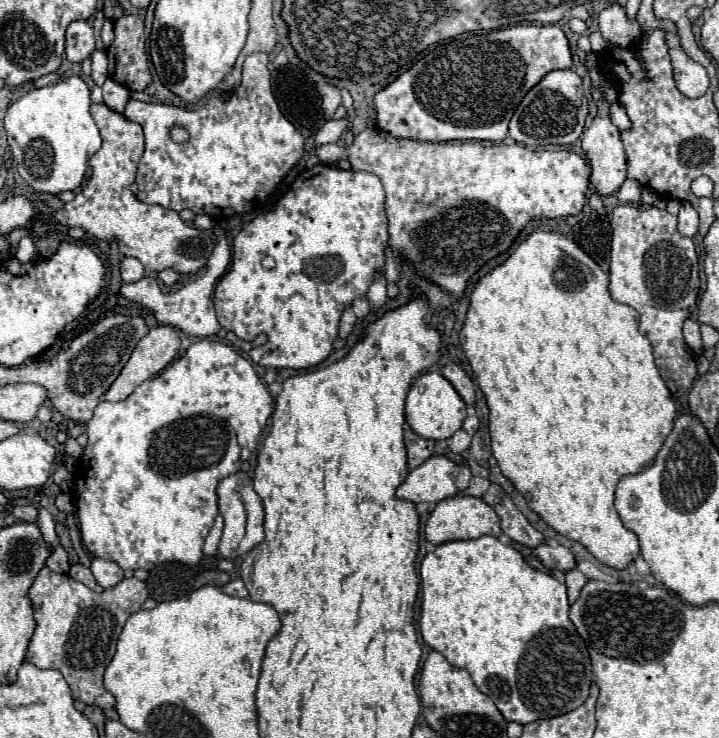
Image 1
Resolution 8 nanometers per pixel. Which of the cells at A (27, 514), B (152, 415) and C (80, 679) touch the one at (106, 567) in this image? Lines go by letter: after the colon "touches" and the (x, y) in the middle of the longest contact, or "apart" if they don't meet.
A: apart
B: touches (111, 561)
C: touches (115, 584)

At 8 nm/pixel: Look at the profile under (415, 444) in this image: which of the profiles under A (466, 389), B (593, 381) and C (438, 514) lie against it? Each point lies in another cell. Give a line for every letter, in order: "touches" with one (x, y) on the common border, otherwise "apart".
A: apart
B: apart
C: apart

